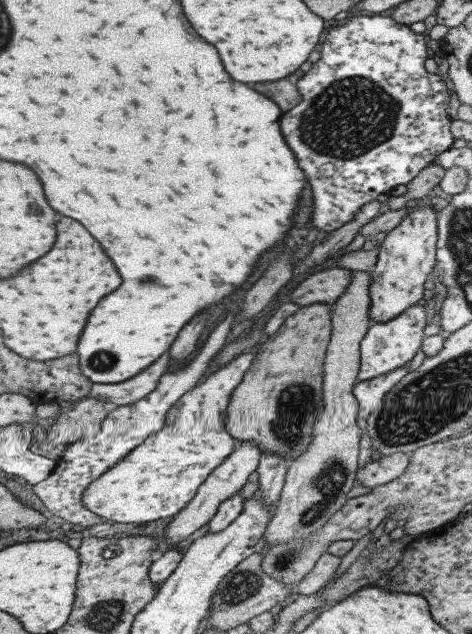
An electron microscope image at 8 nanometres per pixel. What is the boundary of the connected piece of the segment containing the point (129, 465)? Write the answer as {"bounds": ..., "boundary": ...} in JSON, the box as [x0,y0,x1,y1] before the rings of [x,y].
{"bounds":[83,351,256,524],"boundary":[[[245,351],[187,392],[170,411],[167,427],[151,435],[151,439],[131,451],[127,459],[99,477],[85,491],[83,505],[107,521],[125,524],[145,524],[176,517],[189,506],[203,481],[229,459],[239,443],[225,427],[227,409],[231,396],[254,365],[256,356]]]}

